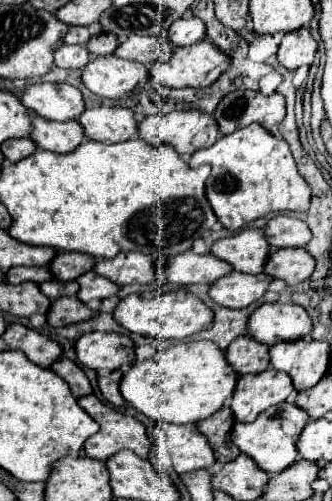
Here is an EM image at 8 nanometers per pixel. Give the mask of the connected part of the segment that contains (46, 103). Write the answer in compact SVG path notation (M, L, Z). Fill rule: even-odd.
M37 82L27 86L21 92L19 100L25 108L33 110L37 116L57 122L73 120L85 110L81 92L69 84Z

